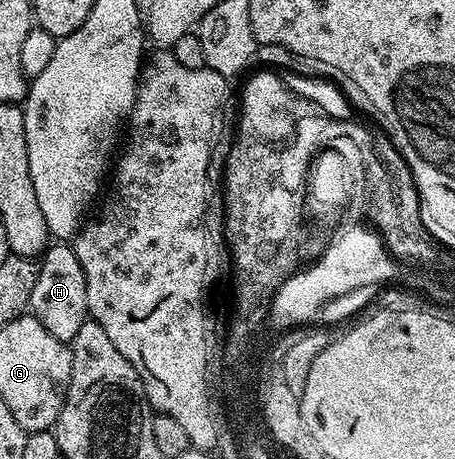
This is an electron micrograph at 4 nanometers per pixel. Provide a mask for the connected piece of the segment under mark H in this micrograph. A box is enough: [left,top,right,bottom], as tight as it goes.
[29,243,88,343]

